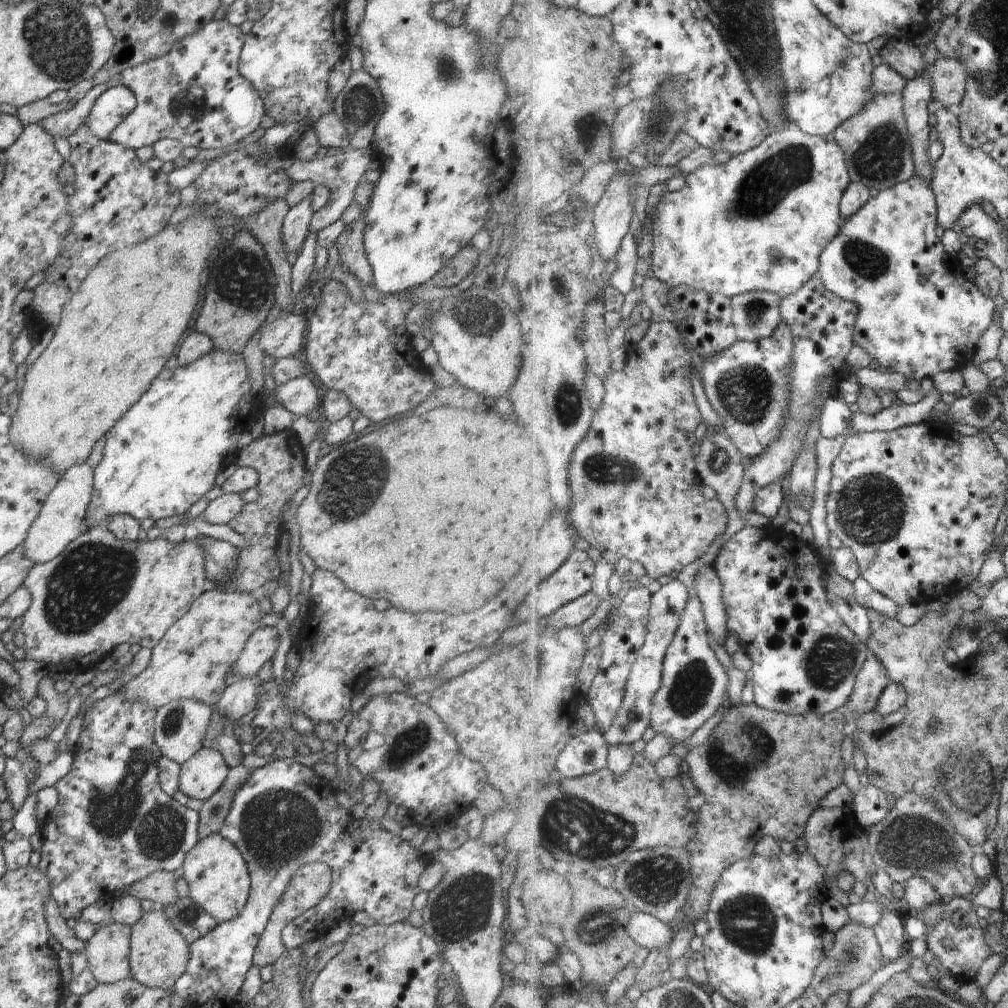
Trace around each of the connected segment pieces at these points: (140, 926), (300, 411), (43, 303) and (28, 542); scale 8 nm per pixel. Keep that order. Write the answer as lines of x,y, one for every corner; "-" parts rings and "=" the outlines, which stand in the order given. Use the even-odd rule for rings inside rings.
162,907
144,913
138,922
131,926
130,944
130,979
137,983
171,991
174,983
186,972
190,960
189,944
171,922
168,922
=
306,376
277,385
274,393
282,406
296,417
308,416
322,400
319,390
=
86,125
68,138
70,164
74,167
74,193
67,195
71,216
60,254
44,270
44,279
33,288
32,313
47,311
48,330
57,328
63,306
80,290
89,270
108,253
132,246
158,234
180,204
180,192
173,191
161,169
153,170
130,150
118,143
96,138
=
86,463
71,466
58,479
46,498
40,514
34,519
23,542
24,554
33,563
54,560
75,538
86,531
85,516
93,491
94,471

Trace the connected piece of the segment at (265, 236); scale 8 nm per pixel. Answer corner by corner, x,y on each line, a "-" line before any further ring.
285,200
270,201
261,211
251,214
249,231
261,244
277,280
274,291
275,303
279,305
283,314
292,313
295,302
290,296
292,260
280,237
283,220
290,205

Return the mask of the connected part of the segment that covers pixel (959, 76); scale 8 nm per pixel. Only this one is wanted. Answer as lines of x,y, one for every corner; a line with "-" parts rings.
942,57
931,68
931,76
935,88
935,100
939,100
947,108
961,105
969,86
968,67
955,58

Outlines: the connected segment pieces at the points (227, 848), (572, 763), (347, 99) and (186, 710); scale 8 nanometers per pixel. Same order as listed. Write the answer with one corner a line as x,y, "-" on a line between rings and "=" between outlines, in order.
220,833
201,838
186,854
182,868
190,898
219,923
231,921
242,912
249,897
249,870
240,851
=
588,729
572,738
558,761
558,772
563,778
578,778
596,773
609,766
609,742
606,734
=
363,68
353,72
348,77
346,86
334,99
333,110
340,122
347,128
350,137
350,148
361,149
369,147
375,137
375,126
385,110
379,84
=
194,699
172,701
161,706
156,713
154,723
154,740
164,757
184,764
202,749
202,740
214,709
203,702

